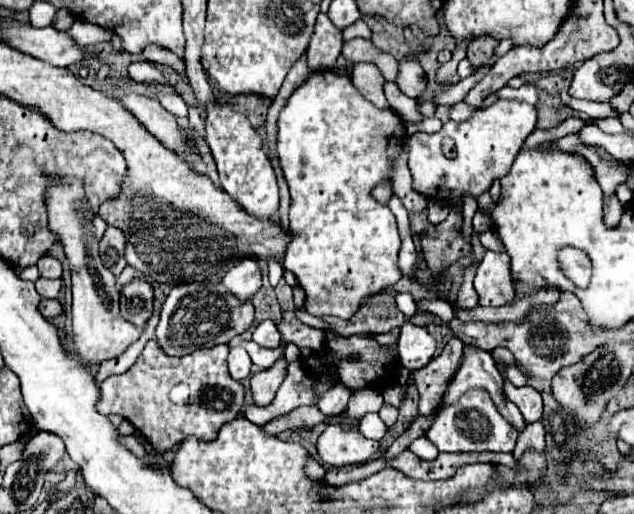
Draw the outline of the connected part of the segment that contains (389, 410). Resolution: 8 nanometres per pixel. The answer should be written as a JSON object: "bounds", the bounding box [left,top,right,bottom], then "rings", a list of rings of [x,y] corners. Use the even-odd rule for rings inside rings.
{"bounds":[379,404,398,428],"rings":[[[384,404],[379,411],[379,415],[385,425],[389,428],[391,427],[397,420],[398,416],[398,408],[390,406],[388,404]]]}

